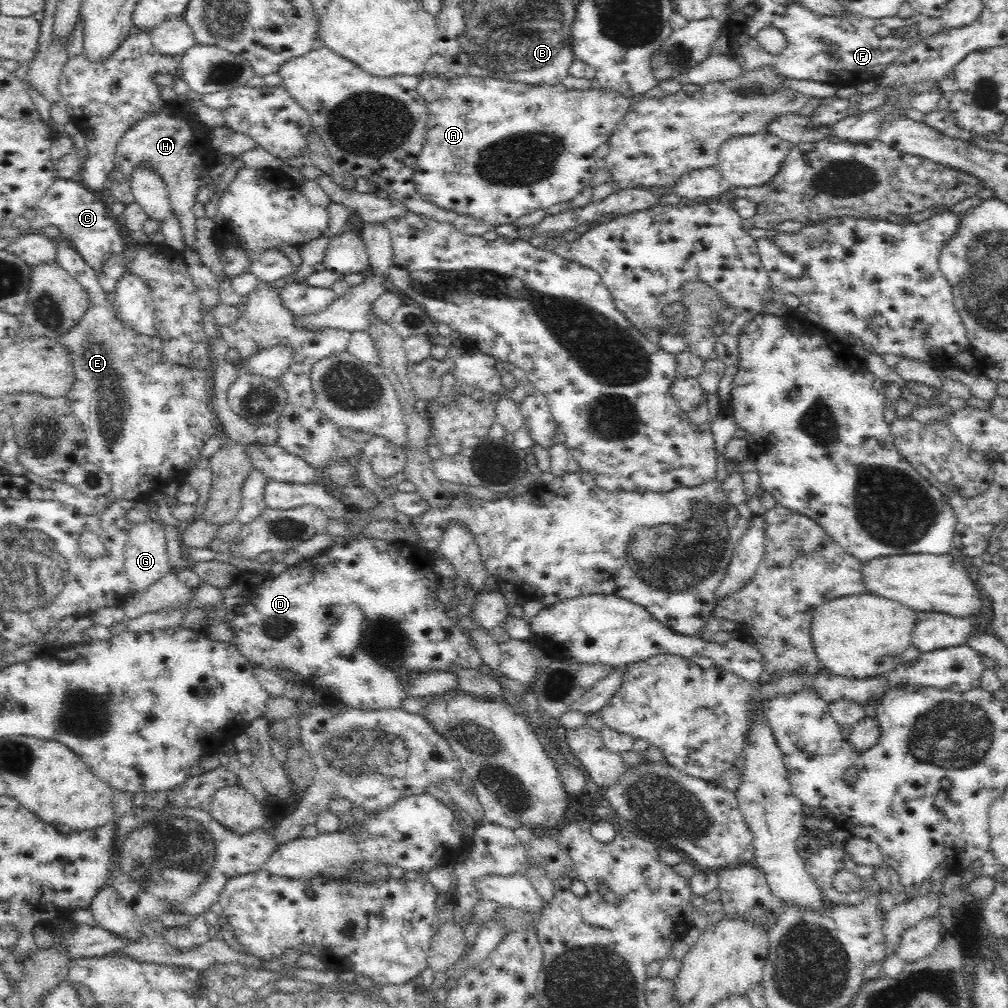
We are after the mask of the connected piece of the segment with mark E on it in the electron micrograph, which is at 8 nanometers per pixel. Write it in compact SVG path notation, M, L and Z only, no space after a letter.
M62 240L59 245L56 246L57 250L57 263L64 269L72 278L78 280L80 286L84 287L88 291L88 299L90 299L90 308L86 310L84 318L78 322L78 326L74 326L72 330L68 330L66 334L62 334L58 338L58 342L62 343L70 353L72 353L72 368L76 373L76 382L74 382L73 390L66 396L72 412L80 419L82 426L84 427L85 444L88 449L88 462L92 462L94 466L98 466L100 470L103 470L111 479L111 489L108 492L108 496L113 501L122 498L122 500L132 500L132 502L145 502L149 500L154 494L165 493L166 487L175 481L179 481L185 471L190 471L195 462L201 457L200 451L205 442L213 434L213 426L211 425L211 418L214 416L212 409L210 409L210 399L208 399L208 393L206 393L205 378L208 375L214 376L212 370L193 370L184 365L177 365L176 363L170 363L172 365L172 376L162 376L162 366L158 362L158 353L160 350L152 351L152 354L134 354L138 350L144 350L149 345L150 337L148 340L144 340L144 336L138 334L135 330L120 322L118 318L115 318L115 310L110 301L106 300L105 293L100 284L96 280L96 271L86 263L86 260L82 257L82 254L67 240Z

